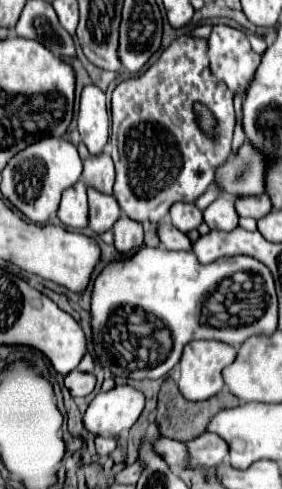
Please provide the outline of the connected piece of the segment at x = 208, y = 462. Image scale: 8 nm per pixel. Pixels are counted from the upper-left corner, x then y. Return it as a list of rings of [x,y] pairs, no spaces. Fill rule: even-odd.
[[[201,434],[185,442],[191,468],[213,468],[227,460],[227,444],[217,434]]]

